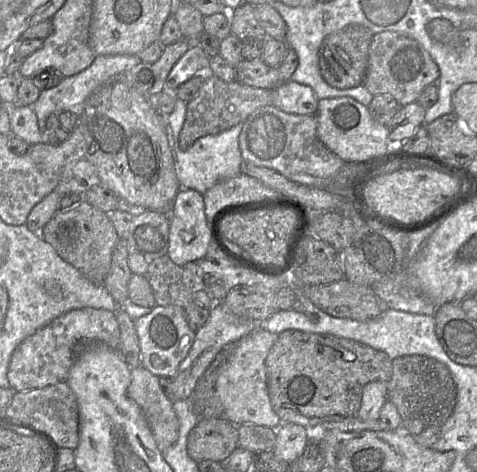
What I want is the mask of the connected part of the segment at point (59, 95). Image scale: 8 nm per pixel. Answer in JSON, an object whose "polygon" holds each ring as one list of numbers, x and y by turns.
{"polygon":[[99,55,96,56,93,63,82,72,64,78,61,83,54,88,41,91,38,100,30,106,37,116,38,123,41,124,42,131,46,130,47,118,52,114,58,116,61,112,67,110,82,114,83,104,93,92,112,81,115,77,124,75,125,72,131,70,141,62,138,55]]}

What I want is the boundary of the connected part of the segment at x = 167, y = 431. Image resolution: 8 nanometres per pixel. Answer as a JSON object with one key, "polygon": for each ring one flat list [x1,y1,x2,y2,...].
{"polygon":[[143,366,132,368,127,395,141,409,158,449,162,452,171,448,178,438,179,422,173,409,173,401,171,401,161,389,159,378]]}

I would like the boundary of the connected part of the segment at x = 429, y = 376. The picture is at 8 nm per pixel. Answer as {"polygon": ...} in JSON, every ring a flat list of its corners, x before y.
{"polygon":[[411,355,392,360,392,375,387,382,387,400,395,405,401,416,402,431,411,435,419,435,431,426,442,426,451,416,456,399,456,387,451,374,435,359,422,355]]}

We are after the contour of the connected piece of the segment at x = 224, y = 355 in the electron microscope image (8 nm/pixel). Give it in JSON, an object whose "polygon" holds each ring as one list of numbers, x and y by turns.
{"polygon":[[257,328,219,352,215,393,222,404,224,417,235,425,255,424,277,429,281,424,269,399,266,375,266,358,275,339,275,334]]}

